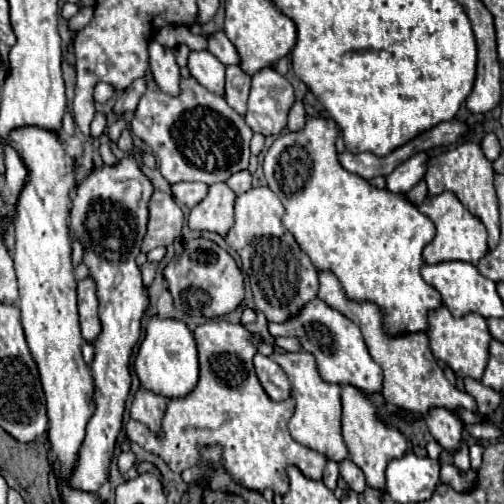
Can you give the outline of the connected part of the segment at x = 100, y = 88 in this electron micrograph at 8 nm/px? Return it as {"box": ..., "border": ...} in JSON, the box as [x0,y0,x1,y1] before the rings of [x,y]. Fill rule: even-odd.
{"box":[94,83,114,103],"border":[[[98,83],[96,85],[96,95],[94,95],[96,101],[106,103],[112,95],[114,95],[114,87],[110,87],[110,83]]]}

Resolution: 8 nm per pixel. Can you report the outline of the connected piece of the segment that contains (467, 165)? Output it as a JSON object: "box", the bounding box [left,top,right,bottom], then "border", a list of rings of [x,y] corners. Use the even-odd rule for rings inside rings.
{"box":[424,143,500,249],"border":[[[460,143],[452,151],[444,151],[438,157],[432,157],[428,161],[426,177],[424,181],[428,183],[428,197],[440,195],[444,191],[450,191],[458,197],[458,201],[474,215],[480,219],[488,231],[488,249],[494,249],[500,239],[500,219],[498,219],[498,199],[496,199],[496,189],[494,189],[494,171],[492,163],[484,157],[482,149],[472,143]]]}

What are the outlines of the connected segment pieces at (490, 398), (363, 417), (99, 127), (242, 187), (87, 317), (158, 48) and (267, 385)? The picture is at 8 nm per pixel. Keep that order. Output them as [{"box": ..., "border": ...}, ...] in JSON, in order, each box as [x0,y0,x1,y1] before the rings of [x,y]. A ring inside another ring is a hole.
[{"box":[464,379,502,419],"border":[[[464,379],[464,389],[476,399],[478,413],[484,419],[488,419],[488,415],[492,415],[502,401],[500,393],[490,391],[490,387],[486,387],[486,385],[482,385],[480,381],[474,381],[474,379]]]},{"box":[342,385,406,491],"border":[[[344,385],[342,387],[342,435],[350,453],[350,459],[362,469],[364,477],[366,477],[366,485],[378,491],[384,491],[386,487],[386,465],[392,459],[398,459],[406,453],[406,439],[398,429],[392,429],[388,423],[380,421],[376,417],[376,409],[372,407],[372,403],[368,401],[366,395],[362,395],[362,391],[358,391],[356,387]]]},{"box":[90,111,106,137],"border":[[[96,111],[94,121],[92,121],[92,125],[90,125],[90,135],[92,135],[92,137],[100,137],[102,131],[104,131],[104,127],[106,127],[106,115],[104,115],[102,111]]]},{"box":[226,171,252,195],"border":[[[238,171],[238,175],[232,175],[226,183],[228,183],[228,187],[230,187],[236,195],[242,195],[242,193],[246,193],[246,191],[250,189],[252,177],[250,177],[248,171]]]},{"box":[78,277,100,343],"border":[[[90,277],[78,283],[78,313],[84,341],[94,343],[94,339],[100,335],[100,319],[98,319],[96,285]]]},{"box":[150,41,180,95],"border":[[[150,41],[150,69],[156,85],[168,95],[180,95],[180,69],[174,59],[174,51]]]},{"box":[254,353,290,401],"border":[[[256,353],[254,367],[256,367],[256,375],[262,389],[272,401],[284,401],[290,397],[290,381],[278,363]]]}]

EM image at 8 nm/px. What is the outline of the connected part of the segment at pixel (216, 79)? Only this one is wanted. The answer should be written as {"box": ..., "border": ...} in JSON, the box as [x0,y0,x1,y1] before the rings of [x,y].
{"box":[188,51,224,95],"border":[[[192,51],[188,57],[192,77],[216,95],[224,95],[224,65],[210,51]]]}

